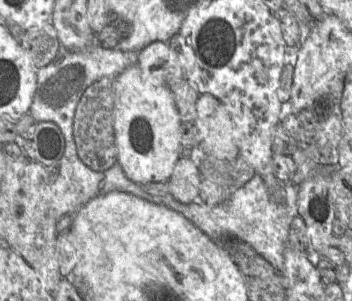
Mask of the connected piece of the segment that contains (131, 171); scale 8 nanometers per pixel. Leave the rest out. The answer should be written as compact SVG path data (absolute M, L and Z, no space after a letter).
M132 65L114 78L114 132L117 162L132 182L167 182L180 158L180 125L173 95L167 84Z

